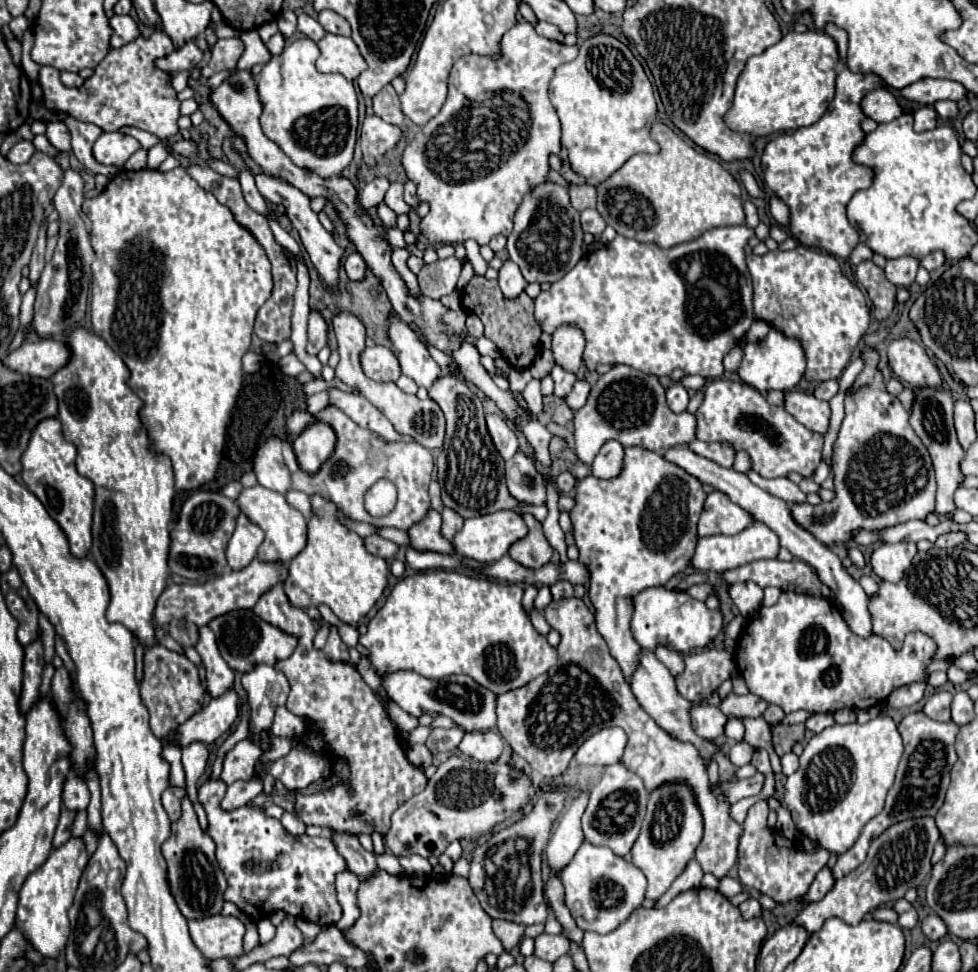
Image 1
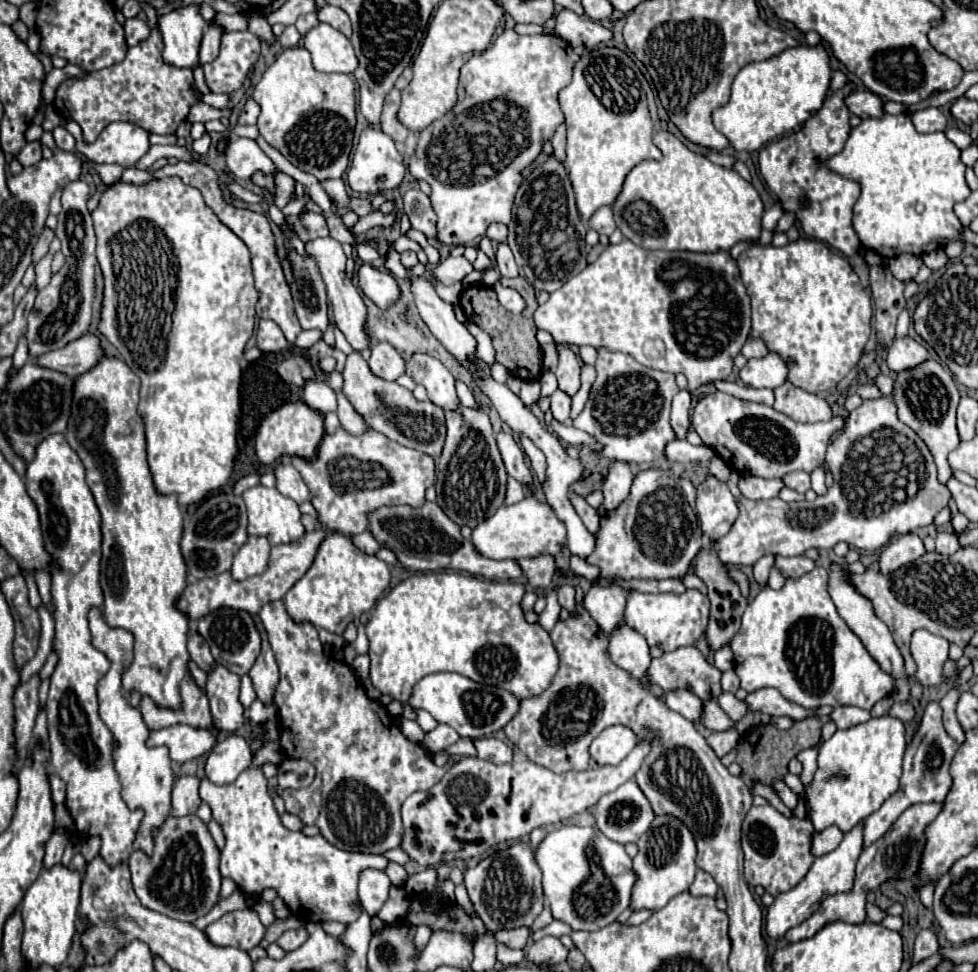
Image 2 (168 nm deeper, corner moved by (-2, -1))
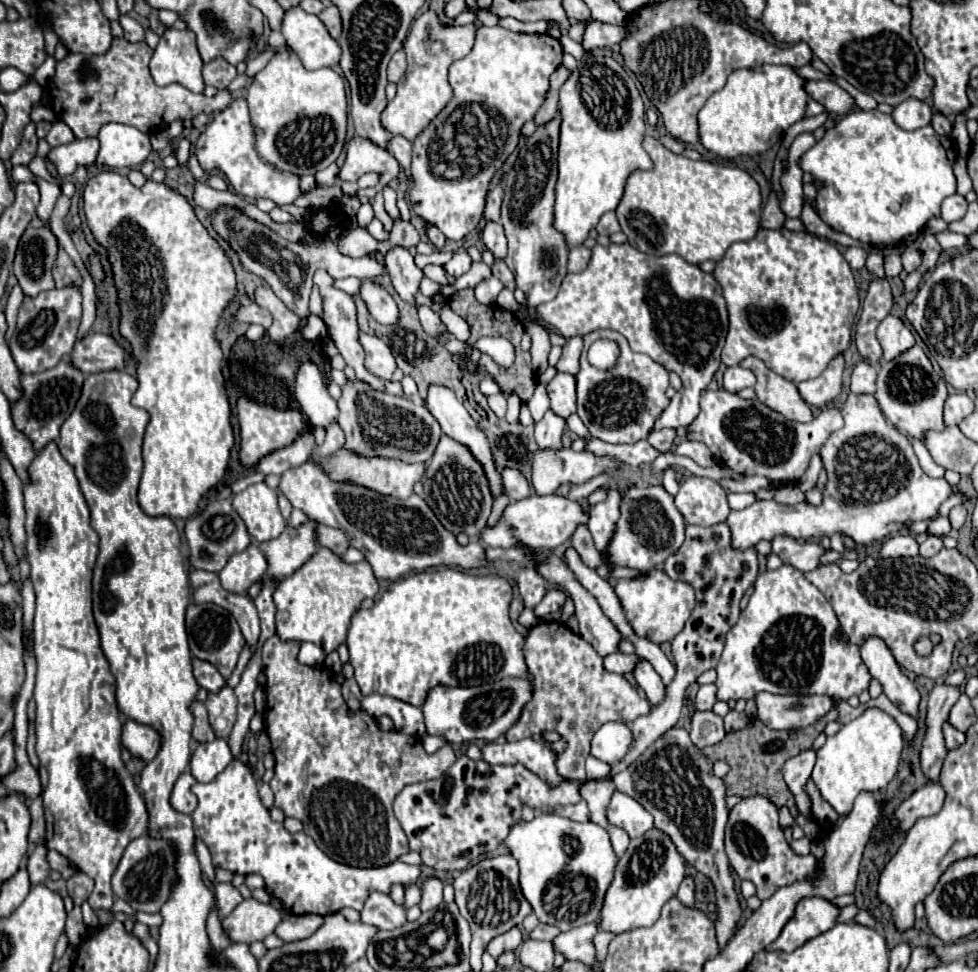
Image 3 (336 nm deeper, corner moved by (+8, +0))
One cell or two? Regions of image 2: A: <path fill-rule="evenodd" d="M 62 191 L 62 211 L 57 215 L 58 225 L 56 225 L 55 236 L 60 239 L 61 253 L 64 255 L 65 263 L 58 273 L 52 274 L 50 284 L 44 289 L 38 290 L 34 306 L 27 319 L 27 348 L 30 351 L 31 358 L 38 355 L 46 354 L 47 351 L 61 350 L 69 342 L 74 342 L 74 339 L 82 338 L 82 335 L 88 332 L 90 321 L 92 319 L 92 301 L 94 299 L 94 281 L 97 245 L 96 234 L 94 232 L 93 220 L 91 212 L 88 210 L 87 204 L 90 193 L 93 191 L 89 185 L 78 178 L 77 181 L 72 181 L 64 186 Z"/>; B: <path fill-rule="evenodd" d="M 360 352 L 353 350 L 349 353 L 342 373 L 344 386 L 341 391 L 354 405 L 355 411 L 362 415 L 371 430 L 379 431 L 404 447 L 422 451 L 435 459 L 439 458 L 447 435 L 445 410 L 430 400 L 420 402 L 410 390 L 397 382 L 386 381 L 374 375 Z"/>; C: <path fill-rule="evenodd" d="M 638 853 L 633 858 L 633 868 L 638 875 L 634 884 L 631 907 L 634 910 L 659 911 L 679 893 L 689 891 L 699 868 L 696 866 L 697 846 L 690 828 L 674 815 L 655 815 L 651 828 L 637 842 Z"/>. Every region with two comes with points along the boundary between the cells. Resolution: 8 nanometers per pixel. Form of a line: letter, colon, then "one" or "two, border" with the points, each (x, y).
A: one
B: one
C: one

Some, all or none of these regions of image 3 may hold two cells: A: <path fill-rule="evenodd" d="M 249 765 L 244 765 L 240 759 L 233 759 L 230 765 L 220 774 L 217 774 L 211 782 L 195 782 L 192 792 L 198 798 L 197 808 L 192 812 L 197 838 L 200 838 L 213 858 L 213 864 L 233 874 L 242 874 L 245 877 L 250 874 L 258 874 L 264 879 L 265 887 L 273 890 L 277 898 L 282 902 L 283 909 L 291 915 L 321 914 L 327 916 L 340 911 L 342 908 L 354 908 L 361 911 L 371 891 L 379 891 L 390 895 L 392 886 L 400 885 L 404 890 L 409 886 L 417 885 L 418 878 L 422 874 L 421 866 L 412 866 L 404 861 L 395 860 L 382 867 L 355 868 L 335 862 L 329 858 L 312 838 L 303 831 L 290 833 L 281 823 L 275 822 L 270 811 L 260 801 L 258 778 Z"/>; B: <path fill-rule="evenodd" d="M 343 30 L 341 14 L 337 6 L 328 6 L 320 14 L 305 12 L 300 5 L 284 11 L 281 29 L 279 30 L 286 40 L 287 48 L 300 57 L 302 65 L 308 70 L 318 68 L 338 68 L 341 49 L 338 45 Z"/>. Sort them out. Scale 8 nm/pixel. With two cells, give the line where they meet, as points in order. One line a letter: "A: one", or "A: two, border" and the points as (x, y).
A: one
B: two, border (318, 15), (327, 31), (337, 41)

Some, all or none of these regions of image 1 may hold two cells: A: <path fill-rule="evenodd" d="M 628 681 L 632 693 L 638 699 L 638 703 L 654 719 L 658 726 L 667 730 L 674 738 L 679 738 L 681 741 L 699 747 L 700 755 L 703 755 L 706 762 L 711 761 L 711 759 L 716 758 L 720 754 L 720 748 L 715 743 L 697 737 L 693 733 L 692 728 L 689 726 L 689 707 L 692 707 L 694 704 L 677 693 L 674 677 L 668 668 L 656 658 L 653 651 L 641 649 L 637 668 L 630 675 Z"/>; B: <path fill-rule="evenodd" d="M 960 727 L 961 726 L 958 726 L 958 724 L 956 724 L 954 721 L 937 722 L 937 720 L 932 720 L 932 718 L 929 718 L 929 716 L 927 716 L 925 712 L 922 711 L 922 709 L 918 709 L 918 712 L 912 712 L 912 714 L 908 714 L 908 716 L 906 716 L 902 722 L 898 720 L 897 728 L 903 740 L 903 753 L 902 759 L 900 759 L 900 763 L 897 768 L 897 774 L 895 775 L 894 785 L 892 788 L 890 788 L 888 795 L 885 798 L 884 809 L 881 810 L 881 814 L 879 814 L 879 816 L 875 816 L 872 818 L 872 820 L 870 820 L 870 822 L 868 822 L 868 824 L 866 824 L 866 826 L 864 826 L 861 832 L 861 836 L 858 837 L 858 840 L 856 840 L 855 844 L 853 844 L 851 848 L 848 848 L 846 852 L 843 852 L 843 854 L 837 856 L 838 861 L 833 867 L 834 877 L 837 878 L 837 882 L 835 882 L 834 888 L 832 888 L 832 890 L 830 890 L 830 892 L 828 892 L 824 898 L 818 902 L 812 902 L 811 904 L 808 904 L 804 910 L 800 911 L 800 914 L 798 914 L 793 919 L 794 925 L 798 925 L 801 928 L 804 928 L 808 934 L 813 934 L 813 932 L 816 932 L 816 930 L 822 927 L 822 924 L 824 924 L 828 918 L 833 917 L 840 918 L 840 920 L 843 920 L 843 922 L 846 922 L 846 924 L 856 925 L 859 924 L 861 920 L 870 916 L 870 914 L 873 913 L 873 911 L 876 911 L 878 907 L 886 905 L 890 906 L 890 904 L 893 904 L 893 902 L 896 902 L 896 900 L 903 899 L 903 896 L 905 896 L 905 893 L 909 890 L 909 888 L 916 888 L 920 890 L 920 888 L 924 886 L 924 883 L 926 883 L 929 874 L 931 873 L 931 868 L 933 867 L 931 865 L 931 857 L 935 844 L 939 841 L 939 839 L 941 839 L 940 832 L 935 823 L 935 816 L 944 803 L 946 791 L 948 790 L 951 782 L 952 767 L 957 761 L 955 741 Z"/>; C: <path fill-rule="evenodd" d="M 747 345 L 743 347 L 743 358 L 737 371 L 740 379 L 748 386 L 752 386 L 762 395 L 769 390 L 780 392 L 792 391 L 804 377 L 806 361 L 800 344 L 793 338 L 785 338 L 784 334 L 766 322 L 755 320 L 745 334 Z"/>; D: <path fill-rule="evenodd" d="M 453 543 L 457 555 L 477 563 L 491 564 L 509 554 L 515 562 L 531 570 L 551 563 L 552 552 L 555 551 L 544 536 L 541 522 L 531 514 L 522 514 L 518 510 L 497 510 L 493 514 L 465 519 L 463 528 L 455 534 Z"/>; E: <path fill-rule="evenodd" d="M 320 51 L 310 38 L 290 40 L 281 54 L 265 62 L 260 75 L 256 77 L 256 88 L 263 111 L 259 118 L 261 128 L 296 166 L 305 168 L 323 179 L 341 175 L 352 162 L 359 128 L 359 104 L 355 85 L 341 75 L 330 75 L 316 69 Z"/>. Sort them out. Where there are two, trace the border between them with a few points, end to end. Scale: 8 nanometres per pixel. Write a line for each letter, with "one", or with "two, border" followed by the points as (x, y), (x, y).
A: one
B: two, border (934, 817), (923, 815), (909, 817), (892, 823), (871, 842), (862, 863), (837, 879)
C: two, border (771, 329), (761, 341), (747, 344)
D: two, border (523, 514), (528, 529), (527, 535), (517, 540), (508, 549), (509, 553)
E: one

